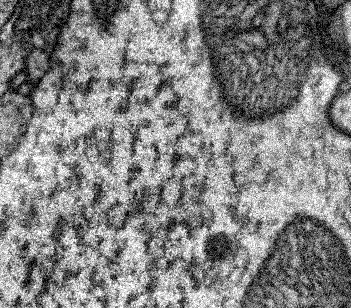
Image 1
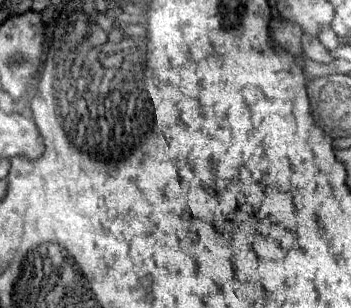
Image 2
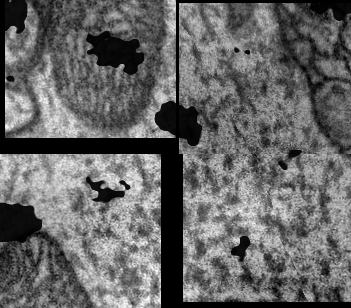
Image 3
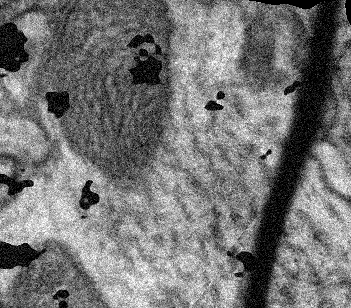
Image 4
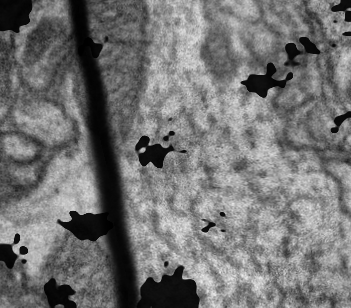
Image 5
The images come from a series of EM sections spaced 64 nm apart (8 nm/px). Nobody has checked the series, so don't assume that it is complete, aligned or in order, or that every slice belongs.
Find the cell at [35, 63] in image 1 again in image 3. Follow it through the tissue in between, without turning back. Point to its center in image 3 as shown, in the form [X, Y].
[303, 49]

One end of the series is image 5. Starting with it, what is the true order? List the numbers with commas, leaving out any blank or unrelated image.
5, 4, 2, 3, 1

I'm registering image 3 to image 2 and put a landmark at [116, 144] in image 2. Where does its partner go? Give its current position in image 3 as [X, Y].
[119, 123]

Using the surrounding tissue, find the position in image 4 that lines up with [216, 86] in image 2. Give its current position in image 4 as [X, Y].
[228, 116]

